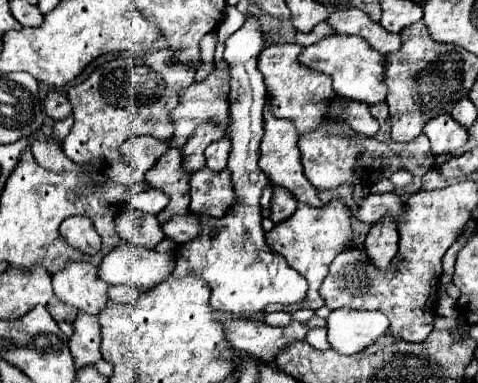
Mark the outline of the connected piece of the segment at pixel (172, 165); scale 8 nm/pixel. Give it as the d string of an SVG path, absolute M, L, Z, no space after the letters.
M169 148L157 160L157 164L145 174L145 182L149 186L163 190L171 198L167 208L161 210L161 214L157 214L159 222L167 222L175 214L189 212L189 200L191 200L189 198L189 180L191 180L191 174L183 168L179 148Z

